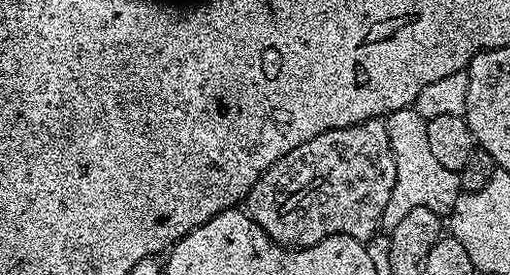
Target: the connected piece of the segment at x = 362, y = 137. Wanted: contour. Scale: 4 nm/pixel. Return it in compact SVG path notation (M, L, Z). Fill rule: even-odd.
M371 117L356 125L325 131L301 143L301 147L293 147L289 155L277 159L277 163L264 171L257 183L253 183L245 202L245 212L259 224L265 235L292 249L321 243L321 239L329 235L349 235L366 242L367 237L380 232L385 207L391 201L396 183L397 163L393 159L386 120Z

